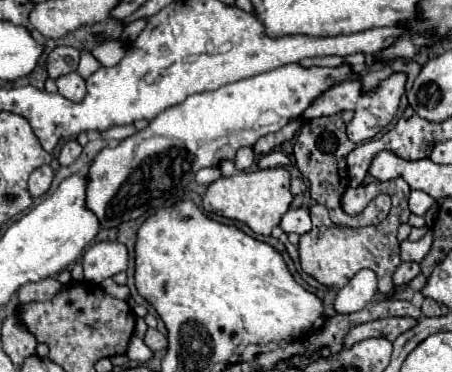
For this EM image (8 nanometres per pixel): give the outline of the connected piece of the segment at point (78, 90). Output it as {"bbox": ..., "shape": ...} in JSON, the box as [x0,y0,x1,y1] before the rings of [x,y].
{"bbox":[57,73,85,101],"shape":[[[69,73],[57,79],[59,93],[69,101],[83,101],[85,97],[85,79],[81,79],[77,73]]]}

